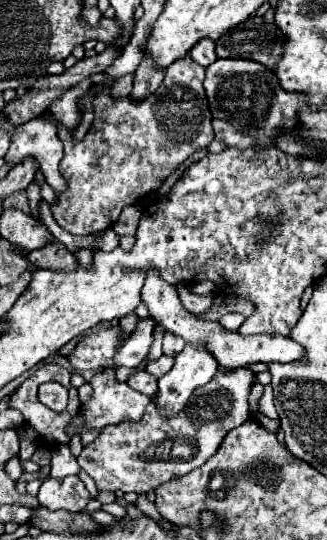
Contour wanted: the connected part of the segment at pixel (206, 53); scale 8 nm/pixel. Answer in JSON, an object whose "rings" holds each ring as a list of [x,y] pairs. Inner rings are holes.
{"rings":[[[207,38],[205,40],[199,40],[191,50],[189,50],[189,56],[201,64],[203,68],[207,68],[211,62],[217,60],[217,54],[215,54],[215,42],[209,42]]]}

